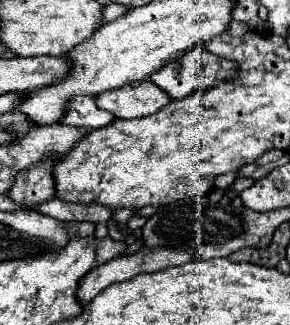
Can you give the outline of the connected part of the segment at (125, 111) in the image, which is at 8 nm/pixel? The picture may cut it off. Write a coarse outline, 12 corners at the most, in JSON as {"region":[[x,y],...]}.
{"region":[[152,81],[104,91],[96,105],[118,119],[154,115],[168,103]]}

